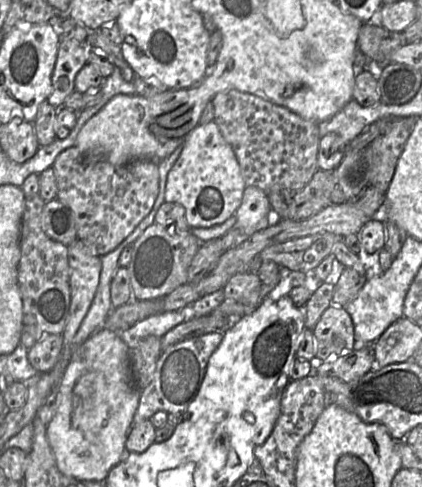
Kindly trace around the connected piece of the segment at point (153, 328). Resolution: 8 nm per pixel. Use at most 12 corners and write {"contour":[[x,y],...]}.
{"contour":[[182,309],[163,311],[118,334],[131,350],[145,337],[163,337],[185,320]]}

